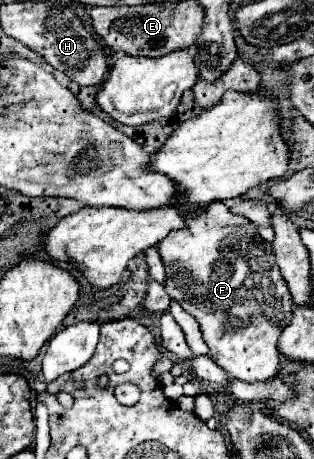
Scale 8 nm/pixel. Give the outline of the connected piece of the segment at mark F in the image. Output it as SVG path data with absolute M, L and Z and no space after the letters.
M214 202L208 210L188 218L186 230L170 232L160 244L160 256L166 266L166 292L200 324L208 356L226 370L228 376L244 382L266 382L278 374L276 342L292 320L292 296L274 260L272 246L260 238L258 228L240 214L234 214L222 202Z

